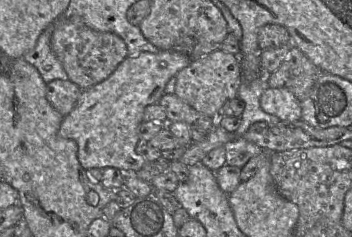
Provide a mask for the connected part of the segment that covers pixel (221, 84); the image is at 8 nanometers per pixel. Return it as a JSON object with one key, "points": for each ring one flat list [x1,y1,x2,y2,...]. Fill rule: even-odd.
{"points":[[216,50,202,57,194,58,191,63,175,76,175,94,195,110,217,118,221,107,229,100,237,98,242,84,242,72,238,56]]}

